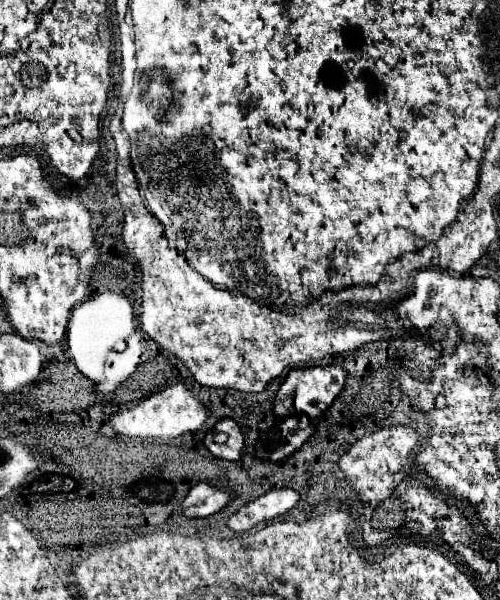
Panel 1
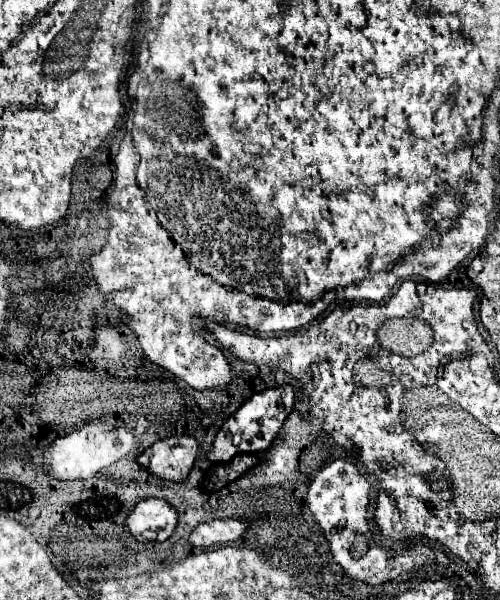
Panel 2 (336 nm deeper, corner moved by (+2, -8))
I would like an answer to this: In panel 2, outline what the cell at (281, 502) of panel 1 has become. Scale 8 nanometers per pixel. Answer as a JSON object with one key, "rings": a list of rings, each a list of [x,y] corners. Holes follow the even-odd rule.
{"rings":[[[214,519],[198,525],[190,533],[190,543],[196,547],[210,547],[216,543],[232,543],[248,529],[248,521],[240,519]]]}

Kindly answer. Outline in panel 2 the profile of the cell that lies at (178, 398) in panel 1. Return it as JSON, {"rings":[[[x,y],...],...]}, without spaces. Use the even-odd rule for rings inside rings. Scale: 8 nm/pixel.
{"rings":[[[90,423],[90,425],[84,425],[80,431],[74,431],[66,437],[56,439],[44,451],[44,461],[48,465],[48,475],[52,475],[54,479],[62,479],[62,481],[90,479],[100,469],[116,463],[122,455],[136,451],[138,443],[140,443],[140,439],[124,427],[108,427],[108,425],[100,425],[100,423]]]}

